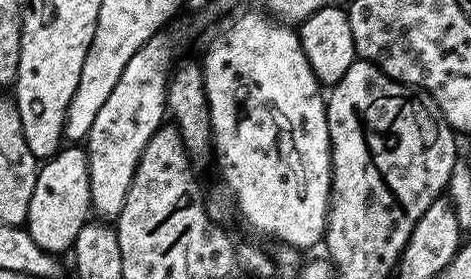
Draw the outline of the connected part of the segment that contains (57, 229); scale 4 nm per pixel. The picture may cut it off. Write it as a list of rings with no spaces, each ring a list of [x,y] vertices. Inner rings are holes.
[[[66,145],[57,155],[50,156],[38,168],[36,189],[28,204],[28,217],[24,224],[27,233],[48,253],[61,256],[62,251],[73,248],[82,226],[91,218],[88,157],[78,145]]]

